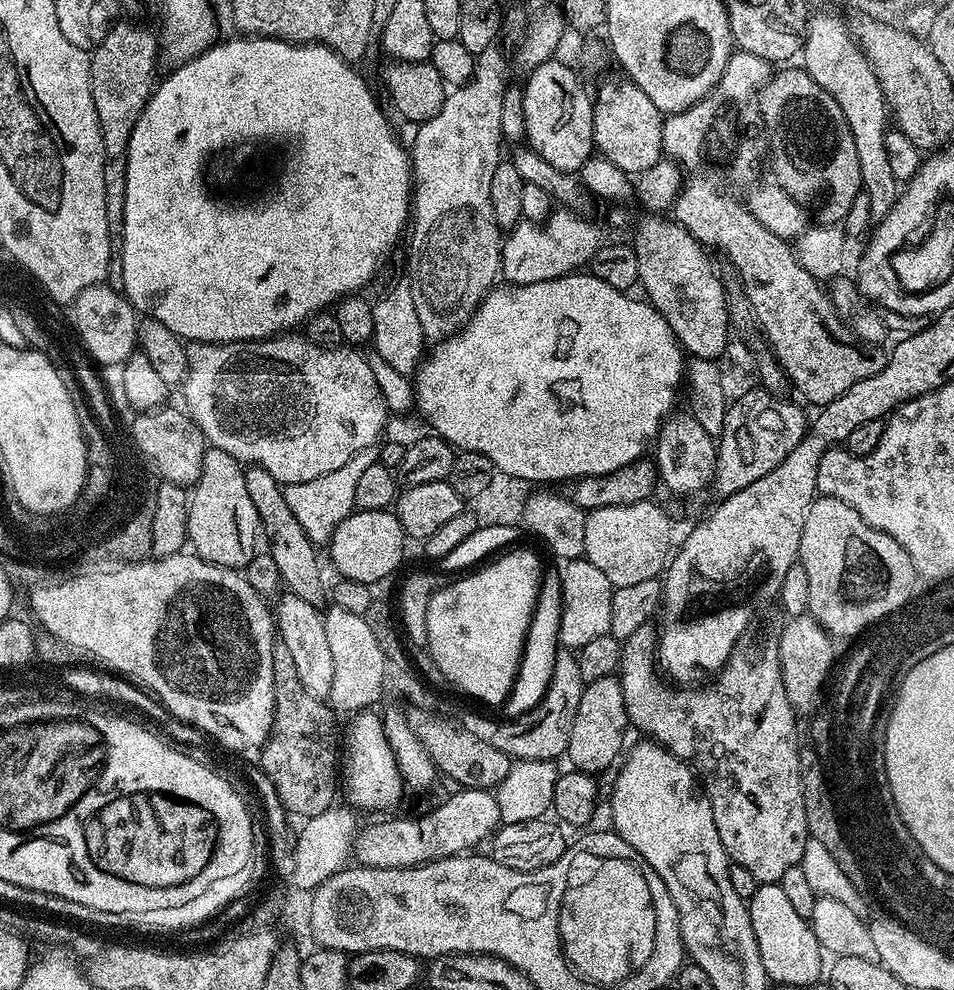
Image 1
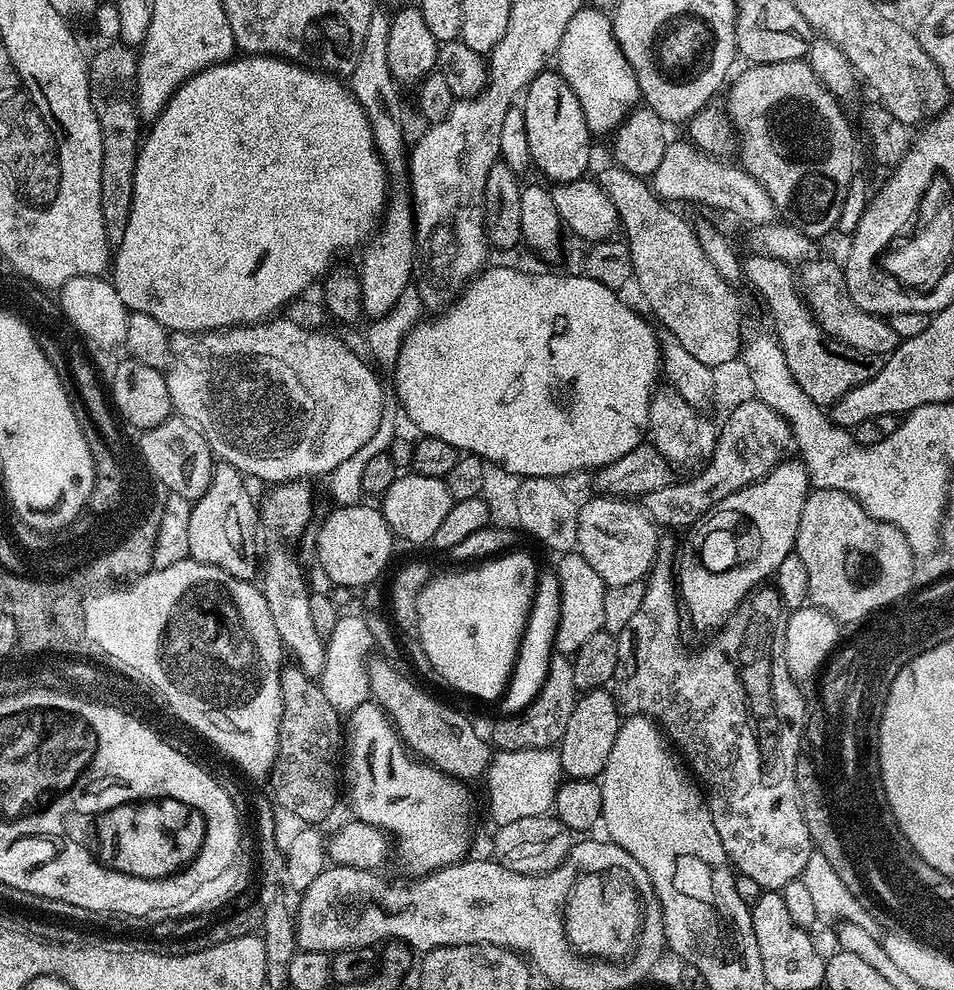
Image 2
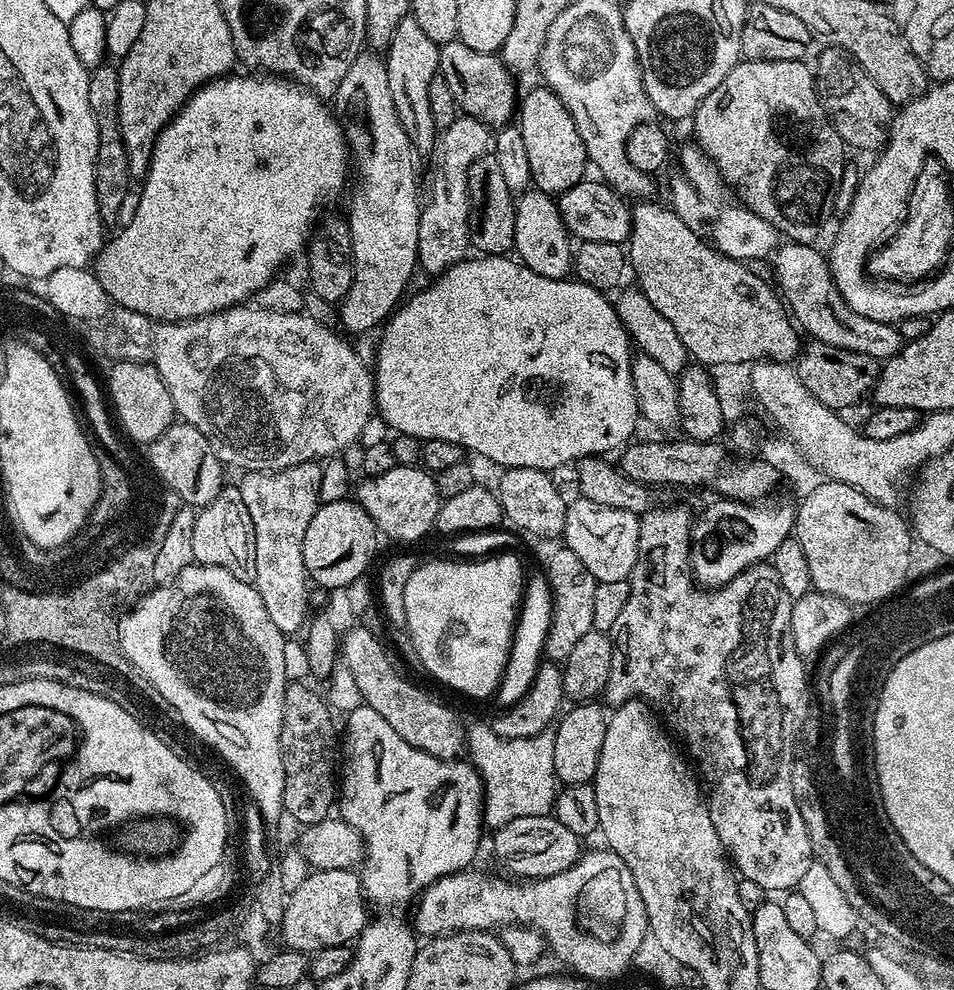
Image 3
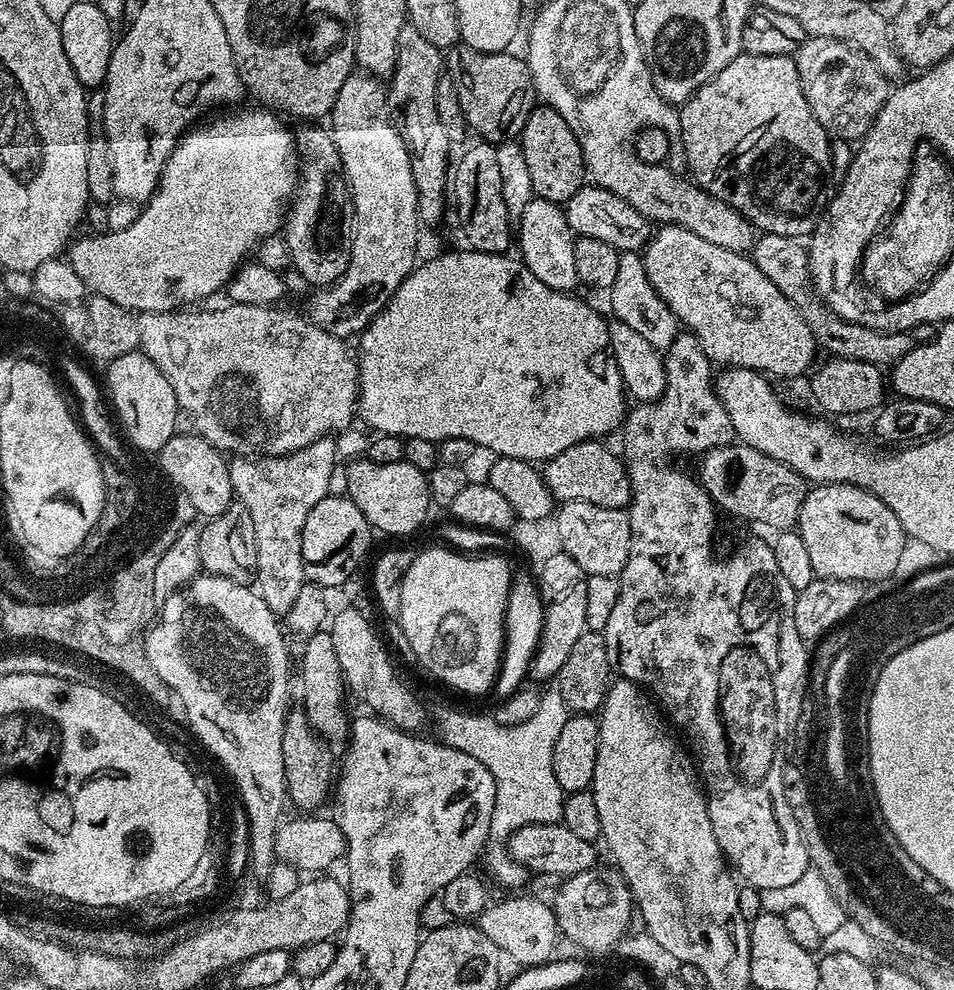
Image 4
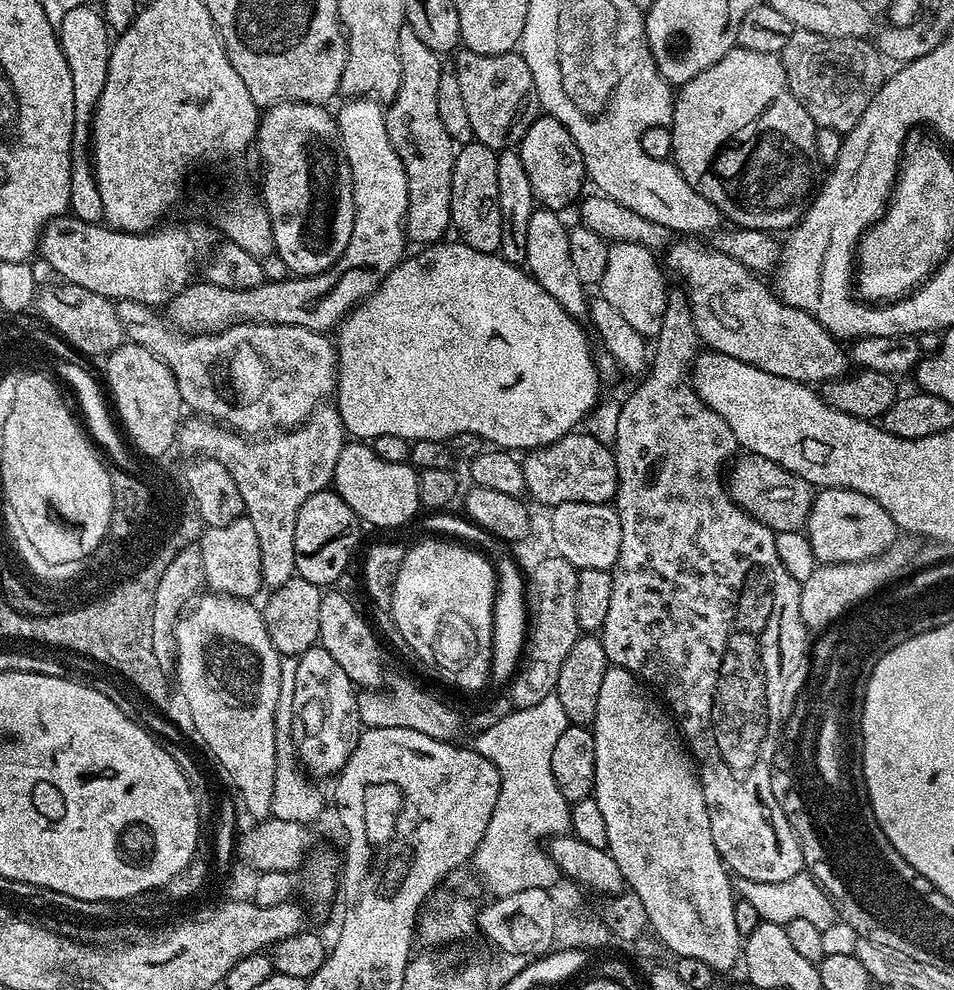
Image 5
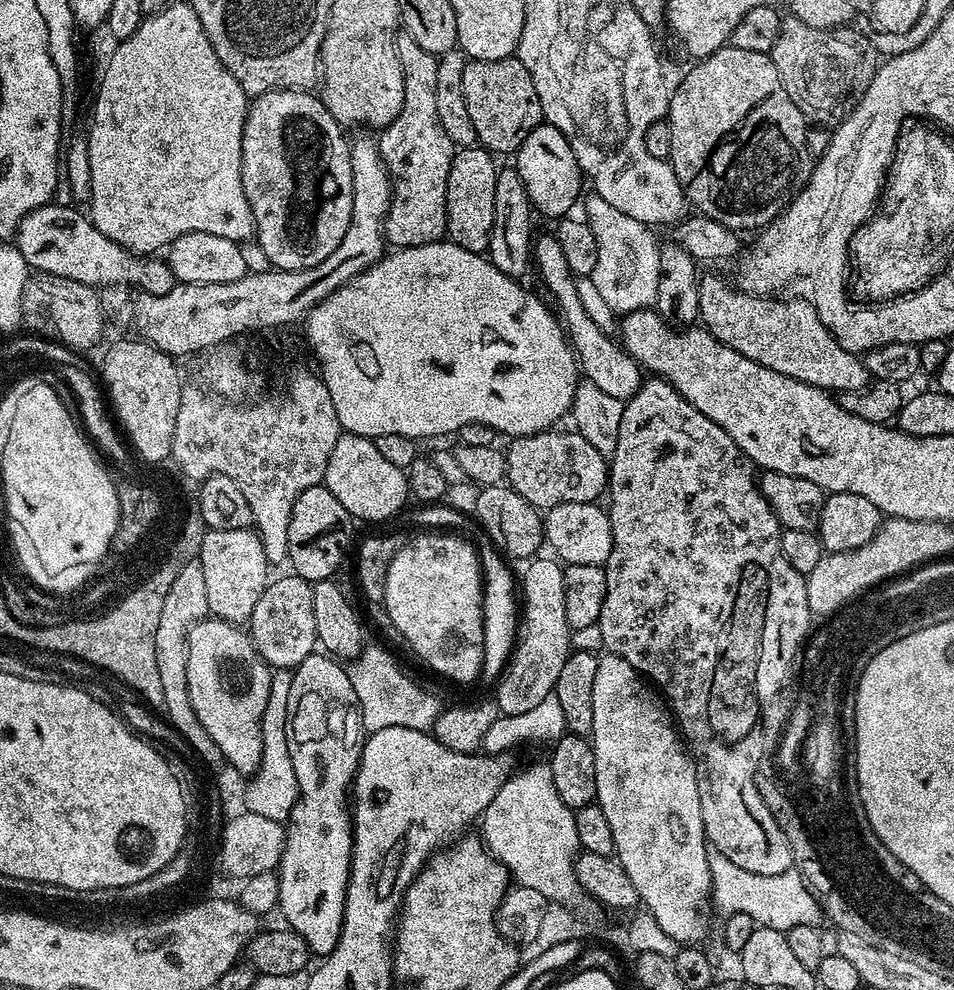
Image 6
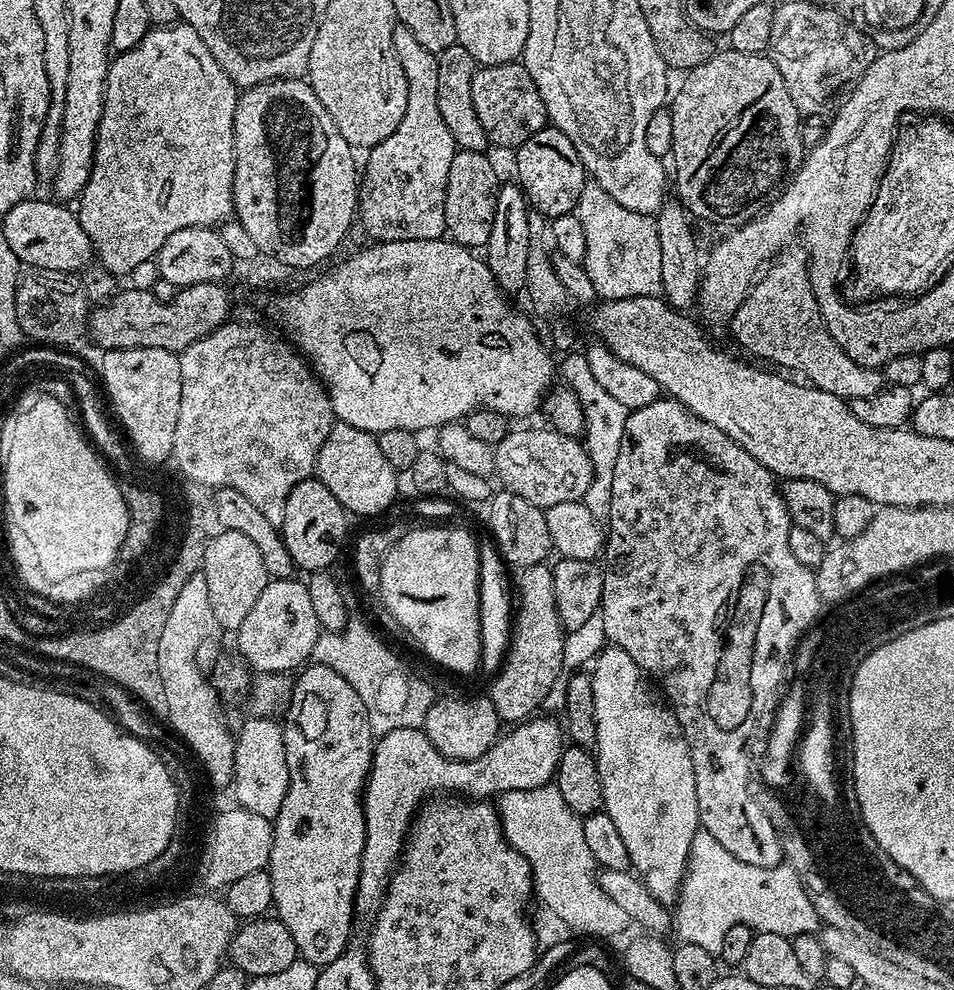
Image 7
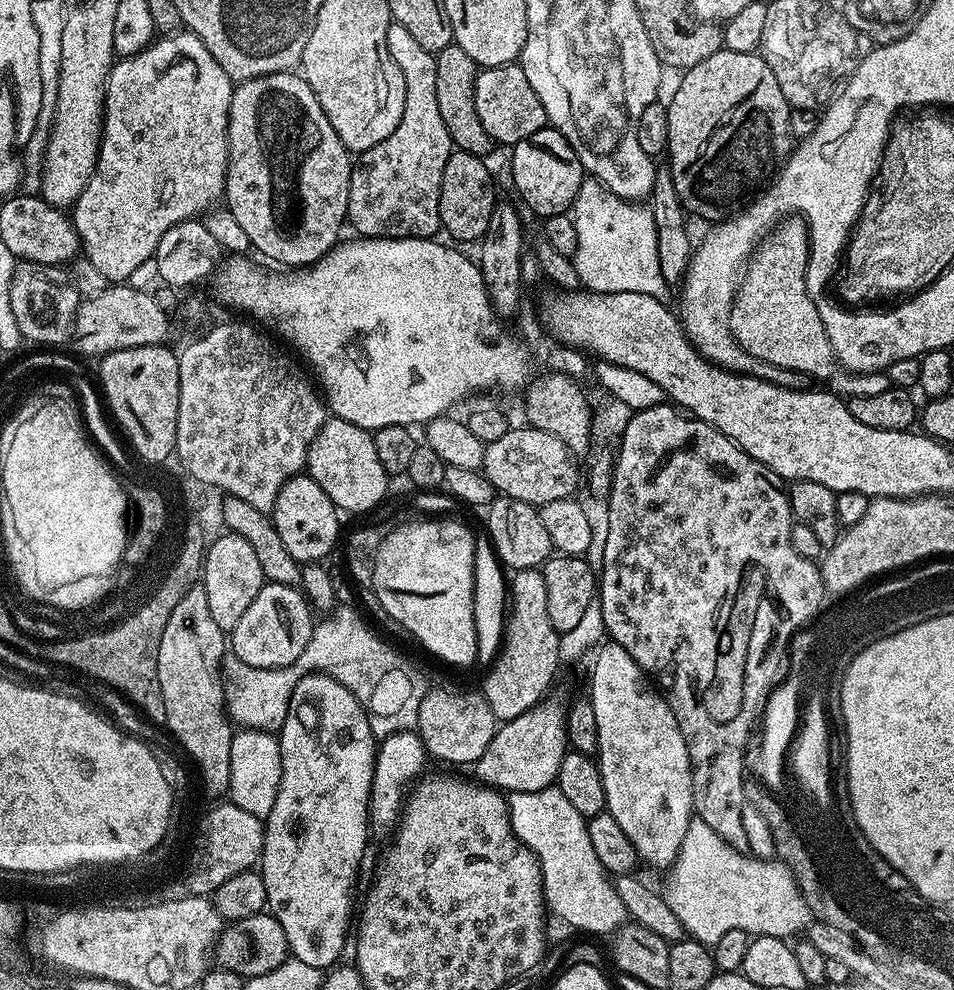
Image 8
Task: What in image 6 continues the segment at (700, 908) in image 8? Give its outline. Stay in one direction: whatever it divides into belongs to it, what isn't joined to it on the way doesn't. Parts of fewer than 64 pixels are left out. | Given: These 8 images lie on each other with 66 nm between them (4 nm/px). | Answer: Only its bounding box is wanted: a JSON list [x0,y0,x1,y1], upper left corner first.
[708,851,822,934]

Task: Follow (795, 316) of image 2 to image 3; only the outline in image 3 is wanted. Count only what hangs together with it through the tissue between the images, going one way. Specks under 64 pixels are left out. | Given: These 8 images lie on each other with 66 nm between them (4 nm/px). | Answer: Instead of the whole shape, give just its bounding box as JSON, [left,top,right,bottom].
[794,340,881,410]

